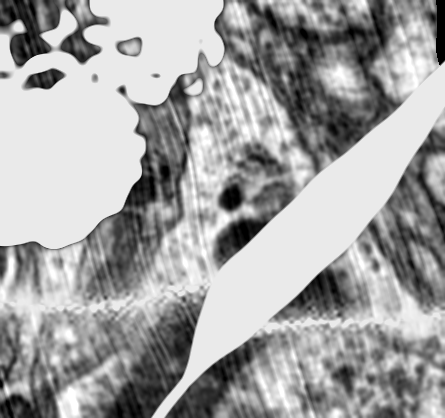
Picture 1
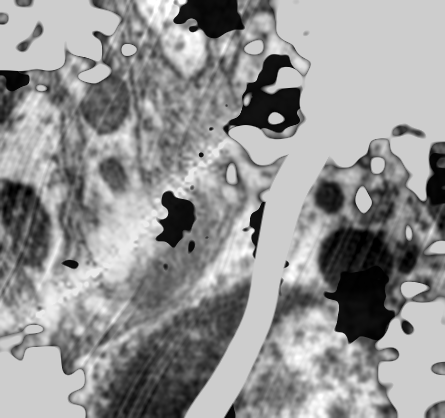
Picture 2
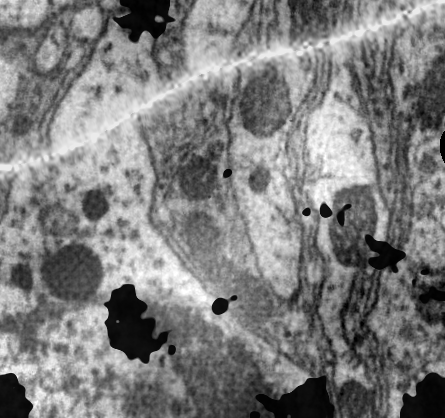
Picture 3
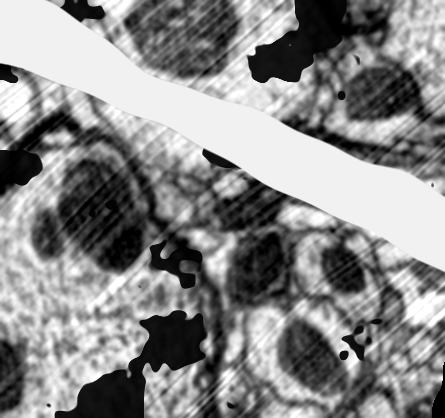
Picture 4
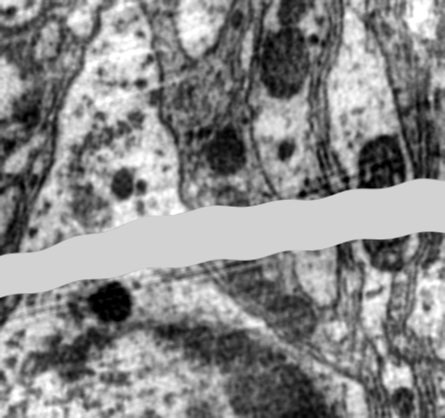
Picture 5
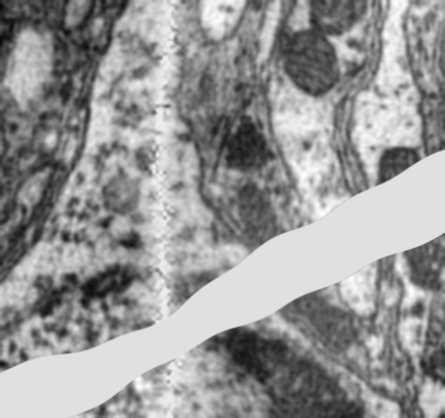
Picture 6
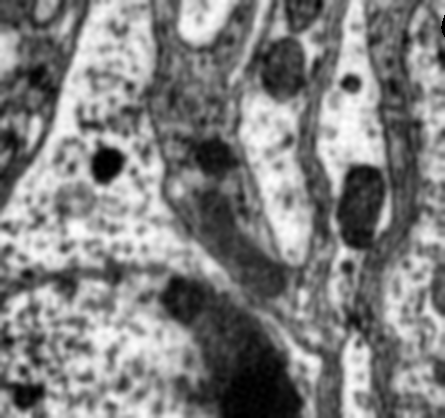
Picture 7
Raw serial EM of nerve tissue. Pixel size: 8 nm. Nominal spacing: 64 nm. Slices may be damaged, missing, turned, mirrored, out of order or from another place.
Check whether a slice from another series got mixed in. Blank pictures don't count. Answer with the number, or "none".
4

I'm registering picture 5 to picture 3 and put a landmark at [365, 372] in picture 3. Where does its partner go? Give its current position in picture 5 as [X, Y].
[412, 375]

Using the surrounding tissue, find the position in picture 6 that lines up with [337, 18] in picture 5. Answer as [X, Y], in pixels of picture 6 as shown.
[376, 59]

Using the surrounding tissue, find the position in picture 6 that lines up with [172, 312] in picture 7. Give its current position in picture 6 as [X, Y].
[244, 365]

